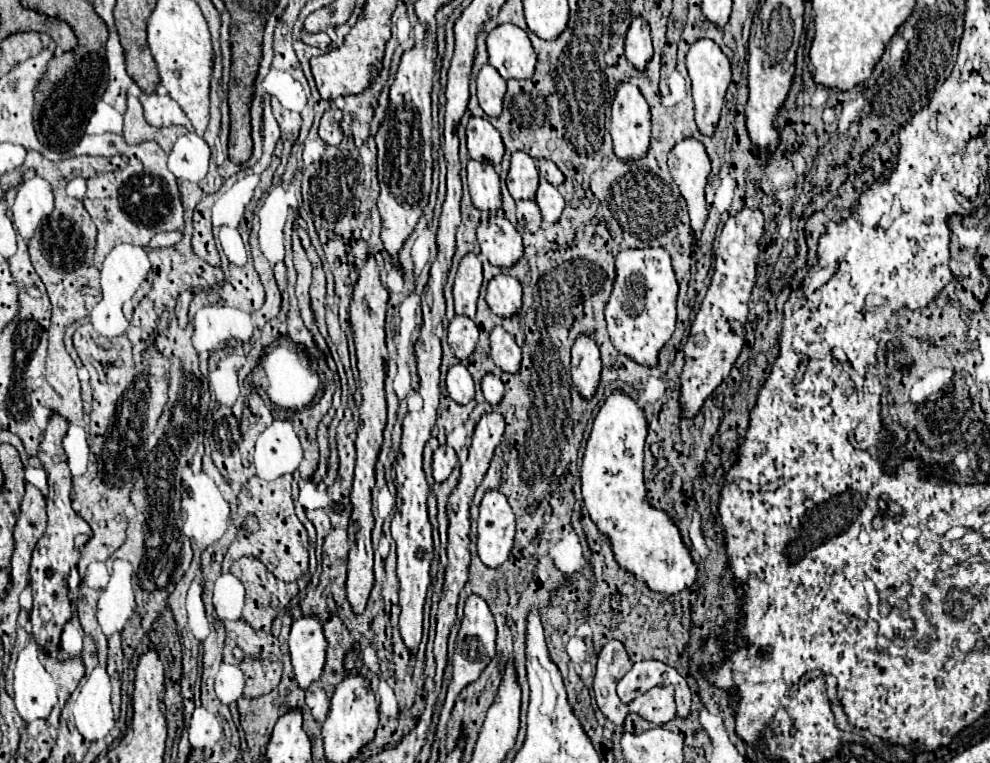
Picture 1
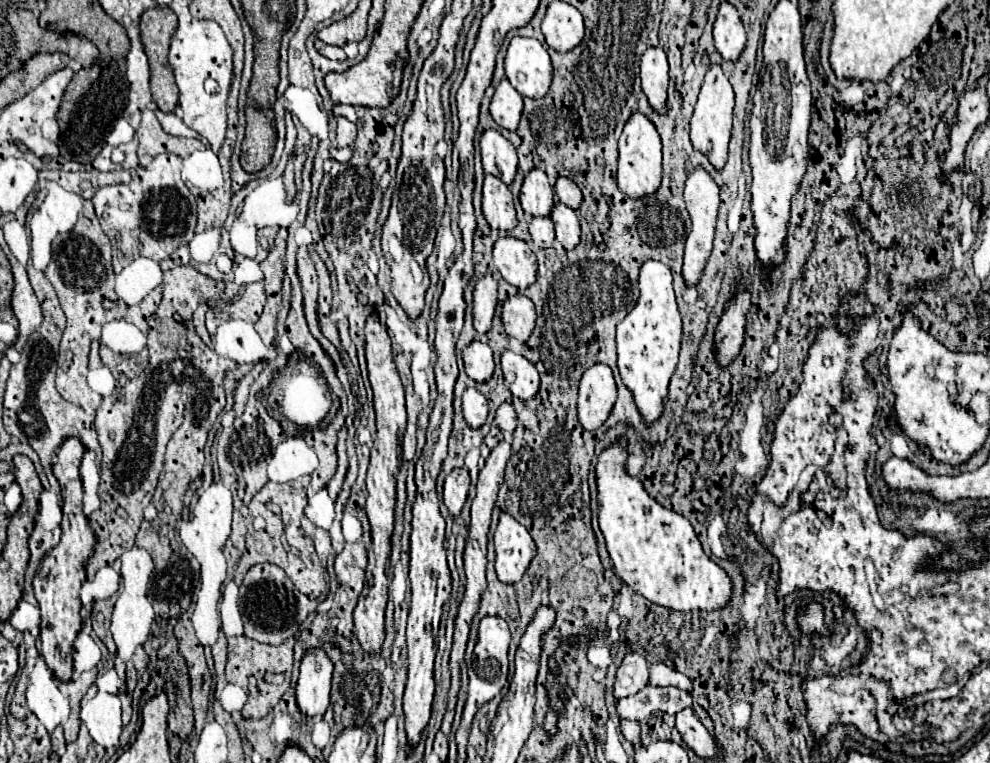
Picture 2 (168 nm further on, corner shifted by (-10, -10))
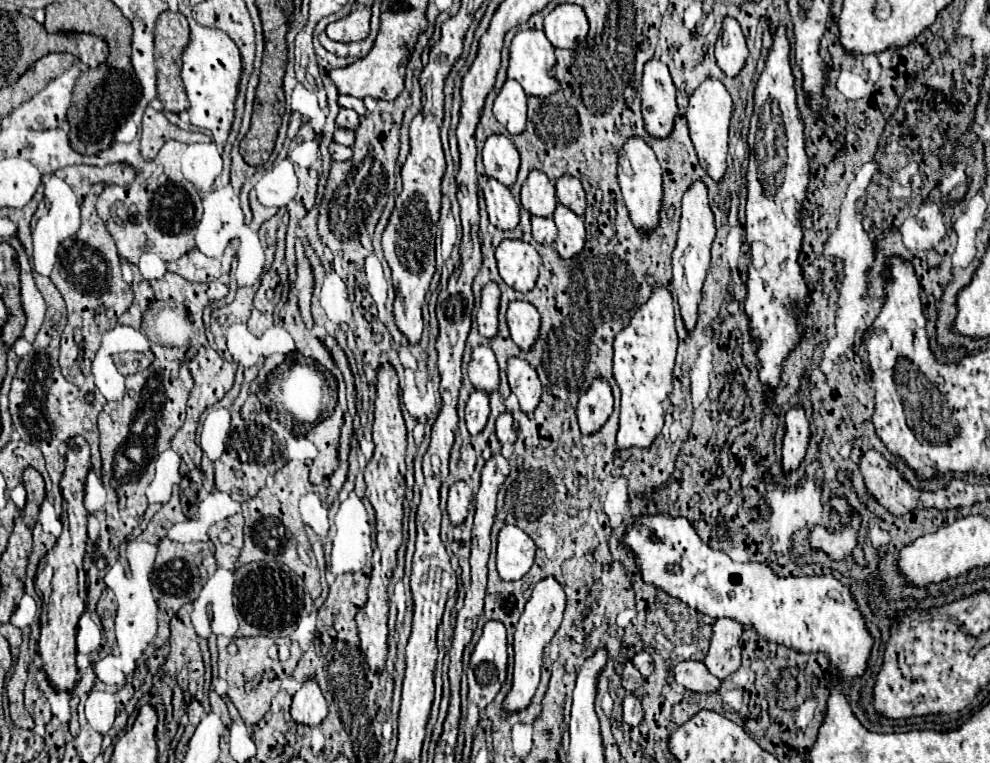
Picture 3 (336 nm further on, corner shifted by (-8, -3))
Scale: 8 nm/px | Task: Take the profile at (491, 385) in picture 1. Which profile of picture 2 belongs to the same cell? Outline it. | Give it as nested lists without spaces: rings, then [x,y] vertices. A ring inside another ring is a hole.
[[[504,402],[504,404],[498,408],[498,412],[496,412],[496,424],[498,424],[498,428],[500,428],[506,436],[510,436],[510,434],[514,432],[514,428],[516,428],[516,412],[514,412],[512,404]]]

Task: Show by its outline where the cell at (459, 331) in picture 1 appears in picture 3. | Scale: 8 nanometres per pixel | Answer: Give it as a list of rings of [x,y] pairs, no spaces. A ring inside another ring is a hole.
[[[478,345],[472,351],[472,359],[468,365],[468,377],[480,391],[494,391],[498,389],[500,377],[498,377],[498,365],[492,349],[488,345]]]

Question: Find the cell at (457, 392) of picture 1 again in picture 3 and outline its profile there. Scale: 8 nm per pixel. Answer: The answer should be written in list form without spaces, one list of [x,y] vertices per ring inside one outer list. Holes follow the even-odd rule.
[[[474,389],[470,393],[470,399],[466,403],[466,425],[468,425],[468,431],[472,435],[480,433],[486,425],[486,419],[490,415],[490,405],[488,405],[488,395],[484,391],[478,391]]]

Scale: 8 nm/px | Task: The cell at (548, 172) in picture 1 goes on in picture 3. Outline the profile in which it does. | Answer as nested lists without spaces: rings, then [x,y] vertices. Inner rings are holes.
[[[562,175],[556,181],[556,197],[564,207],[572,209],[576,215],[584,215],[584,209],[586,209],[584,189],[582,189],[582,183],[576,177]]]

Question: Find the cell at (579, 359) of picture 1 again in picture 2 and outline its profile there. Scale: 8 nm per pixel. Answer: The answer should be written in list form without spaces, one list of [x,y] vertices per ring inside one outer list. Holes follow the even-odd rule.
[[[594,364],[580,380],[578,392],[578,420],[582,428],[600,428],[616,402],[616,384],[612,370],[606,364]]]

